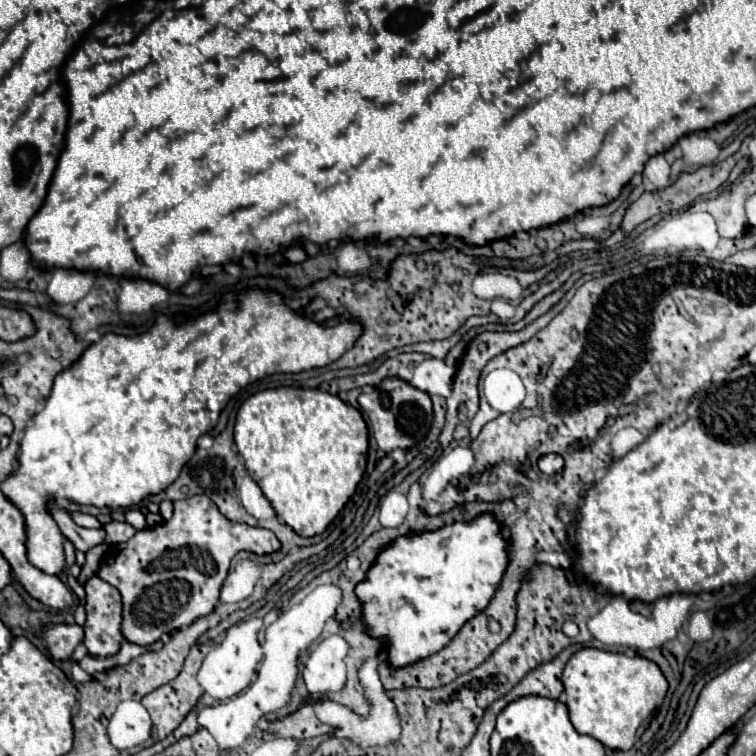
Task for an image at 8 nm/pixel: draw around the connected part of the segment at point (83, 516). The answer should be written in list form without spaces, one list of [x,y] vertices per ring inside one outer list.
[[[75,511],[75,513],[71,513],[71,517],[73,517],[73,521],[75,521],[77,525],[81,525],[81,527],[87,527],[87,529],[91,529],[91,527],[101,527],[101,523],[99,523],[93,515]]]

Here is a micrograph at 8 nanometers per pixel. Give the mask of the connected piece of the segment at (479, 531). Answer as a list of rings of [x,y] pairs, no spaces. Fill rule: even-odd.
[[[481,513],[471,521],[413,533],[413,537],[397,537],[383,549],[417,551],[417,563],[421,563],[417,575],[409,575],[409,579],[393,579],[393,583],[389,583],[393,595],[385,591],[385,583],[377,583],[377,575],[365,575],[365,583],[373,583],[373,587],[381,591],[381,597],[375,601],[375,607],[373,603],[365,603],[361,623],[373,639],[385,643],[383,649],[391,669],[403,669],[439,653],[469,619],[485,611],[507,571],[509,545],[511,543],[503,537],[503,527],[497,517],[493,513]],[[417,543],[429,547],[417,547]],[[385,595],[389,595],[389,601],[385,601]]]

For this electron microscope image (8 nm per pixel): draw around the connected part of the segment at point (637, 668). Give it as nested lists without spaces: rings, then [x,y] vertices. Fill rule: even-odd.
[[[579,649],[563,671],[563,685],[575,729],[621,751],[635,745],[667,693],[667,679],[657,663],[641,655],[627,657],[603,649]]]

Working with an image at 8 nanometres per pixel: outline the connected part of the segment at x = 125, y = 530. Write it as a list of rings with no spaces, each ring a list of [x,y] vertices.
[[[121,521],[107,523],[105,531],[107,531],[107,539],[105,539],[107,545],[123,543],[123,541],[127,541],[127,539],[131,539],[135,535],[135,529],[129,523],[121,523]]]

